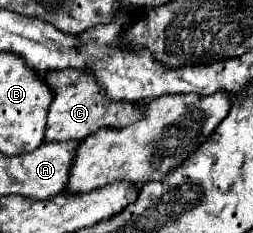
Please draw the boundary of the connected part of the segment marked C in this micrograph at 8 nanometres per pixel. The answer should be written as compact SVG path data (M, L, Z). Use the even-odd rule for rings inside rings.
M64 68L64 70L46 70L44 81L54 92L54 102L50 104L48 112L48 126L46 126L46 142L66 142L66 140L84 140L88 134L98 132L106 126L128 126L144 116L144 103L128 104L128 102L116 102L108 100L104 88L96 84L98 80L92 76L92 72L76 70L76 68Z

